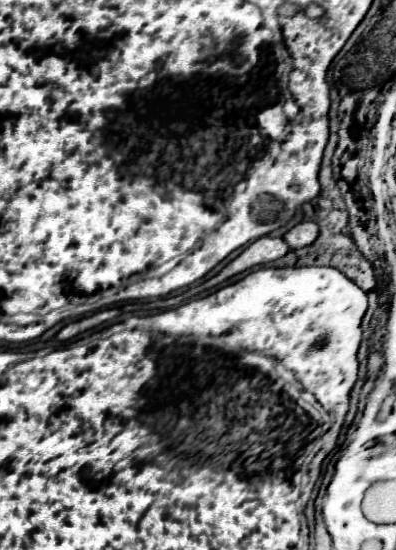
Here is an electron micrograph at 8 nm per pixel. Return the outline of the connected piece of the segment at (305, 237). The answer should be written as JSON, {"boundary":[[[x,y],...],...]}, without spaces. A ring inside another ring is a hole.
{"boundary":[[[303,221],[295,227],[291,227],[287,233],[285,233],[285,241],[291,249],[299,249],[299,247],[305,247],[305,245],[311,245],[319,235],[319,227],[315,221]]]}

